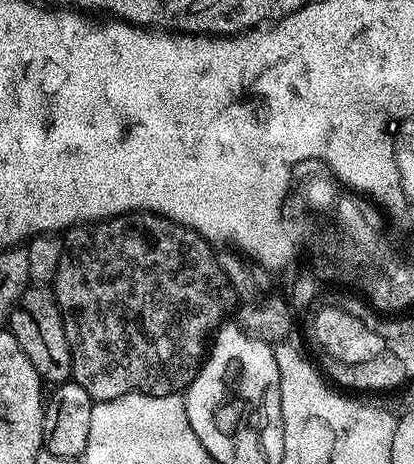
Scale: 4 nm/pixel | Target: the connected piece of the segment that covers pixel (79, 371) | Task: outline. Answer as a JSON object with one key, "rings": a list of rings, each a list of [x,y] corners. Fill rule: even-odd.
{"rings":[[[120,214],[116,218],[105,218],[102,222],[90,222],[73,226],[63,235],[62,260],[58,260],[58,272],[54,283],[56,303],[62,316],[62,324],[66,328],[66,340],[70,344],[70,356],[72,357],[71,381],[76,382],[92,398],[93,403],[109,402],[115,398],[121,398],[127,394],[153,394],[154,396],[166,396],[167,394],[180,394],[187,391],[188,385],[196,379],[196,373],[204,365],[205,357],[210,349],[210,339],[221,326],[225,325],[224,318],[233,313],[232,301],[238,298],[235,290],[228,283],[228,277],[220,267],[220,259],[217,251],[210,245],[207,238],[201,234],[195,234],[180,226],[177,222],[171,222],[160,214]]]}

